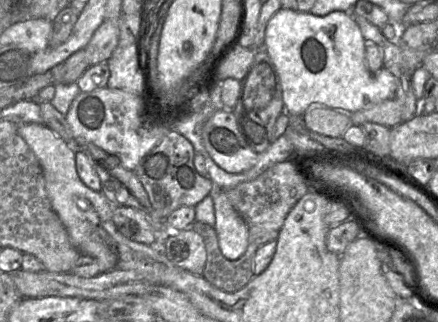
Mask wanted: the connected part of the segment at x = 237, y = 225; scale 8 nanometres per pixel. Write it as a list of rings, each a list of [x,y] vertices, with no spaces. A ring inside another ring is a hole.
[[[215,187],[210,193],[215,210],[215,230],[219,248],[223,256],[229,260],[239,259],[248,246],[248,225],[234,209],[225,194],[225,190]]]

